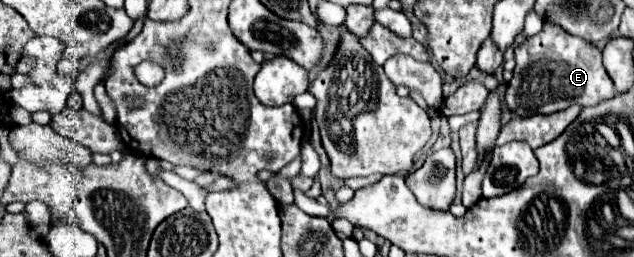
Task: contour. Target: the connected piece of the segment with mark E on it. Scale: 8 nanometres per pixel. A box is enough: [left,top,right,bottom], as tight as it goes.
[504,23,616,117]

